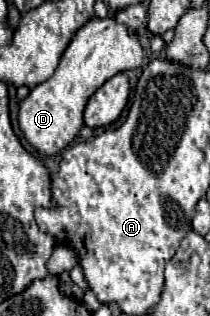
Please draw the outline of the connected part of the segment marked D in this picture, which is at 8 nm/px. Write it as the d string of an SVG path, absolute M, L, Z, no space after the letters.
M112 17L106 19L90 19L72 39L68 49L64 51L60 65L54 75L36 85L30 95L20 103L18 125L26 141L40 155L56 155L60 153L82 129L82 113L90 95L106 83L116 73L136 69L142 65L142 47L136 35L130 35L122 23Z

